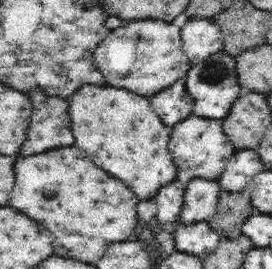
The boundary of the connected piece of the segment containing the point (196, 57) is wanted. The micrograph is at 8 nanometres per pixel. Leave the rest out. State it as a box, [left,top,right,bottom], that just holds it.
[181,19,224,62]

